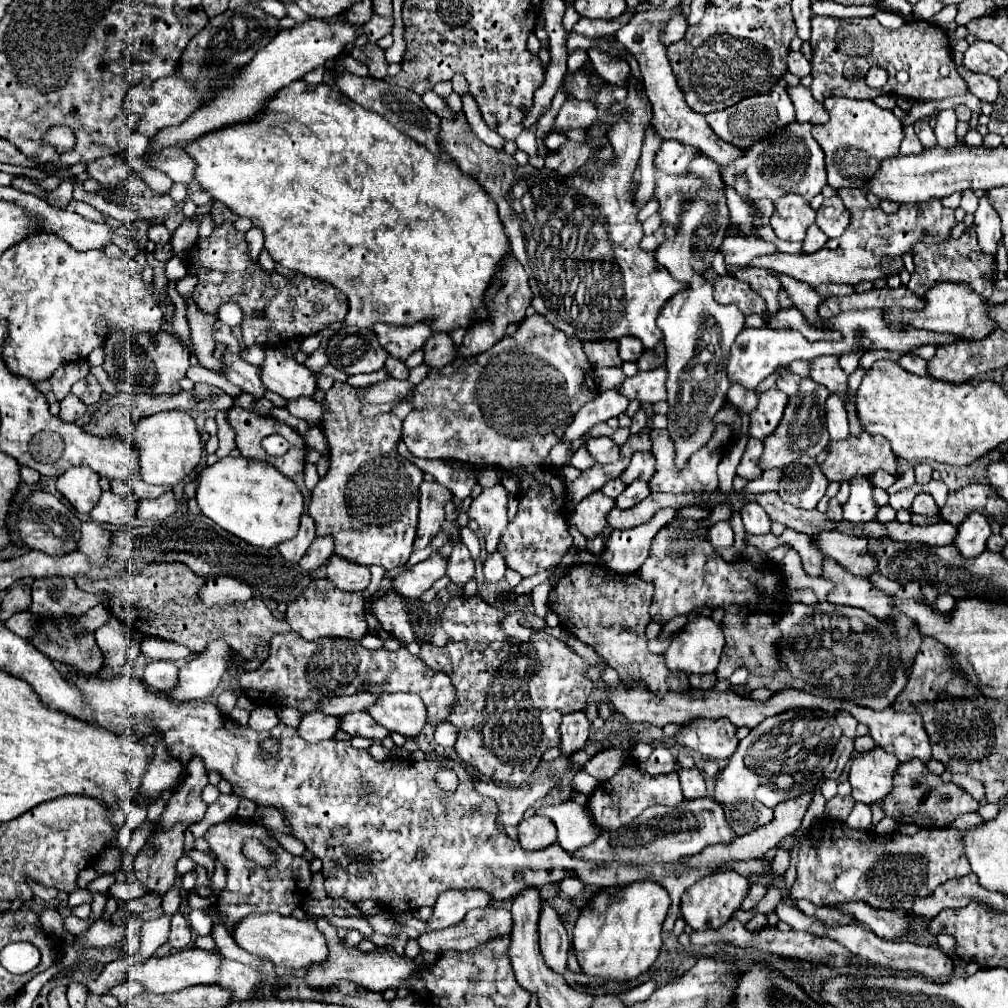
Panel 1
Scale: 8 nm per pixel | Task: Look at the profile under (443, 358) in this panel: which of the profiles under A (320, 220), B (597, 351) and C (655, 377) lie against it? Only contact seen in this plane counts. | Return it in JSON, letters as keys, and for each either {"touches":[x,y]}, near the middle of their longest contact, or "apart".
{"A":{"touches":[441,333]},"B":"apart","C":"apart"}

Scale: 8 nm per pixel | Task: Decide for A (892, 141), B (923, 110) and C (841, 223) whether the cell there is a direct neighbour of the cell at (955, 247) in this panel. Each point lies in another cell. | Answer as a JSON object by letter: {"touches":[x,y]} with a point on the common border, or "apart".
{"A":"apart","B":"apart","C":"apart"}

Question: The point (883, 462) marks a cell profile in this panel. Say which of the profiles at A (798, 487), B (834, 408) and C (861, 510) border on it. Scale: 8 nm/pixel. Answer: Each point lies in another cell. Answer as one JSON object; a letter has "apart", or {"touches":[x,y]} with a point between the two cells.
{"A":{"touches":[823,473]},"B":{"touches":[840,439]},"C":{"touches":[859,475]}}

